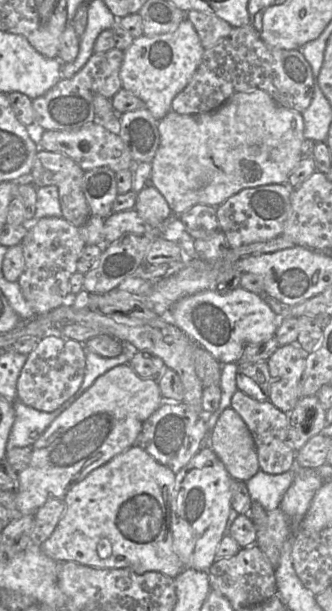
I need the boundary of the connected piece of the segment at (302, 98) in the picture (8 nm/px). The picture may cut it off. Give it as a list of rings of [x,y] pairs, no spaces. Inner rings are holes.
[[[249,24],[243,27],[233,27],[227,37],[212,48],[204,50],[194,75],[186,87],[175,96],[171,108],[182,115],[206,113],[219,108],[237,92],[260,89],[266,91],[279,105],[302,113],[313,99],[316,83],[312,68],[299,49],[286,50],[271,47],[259,37]]]

